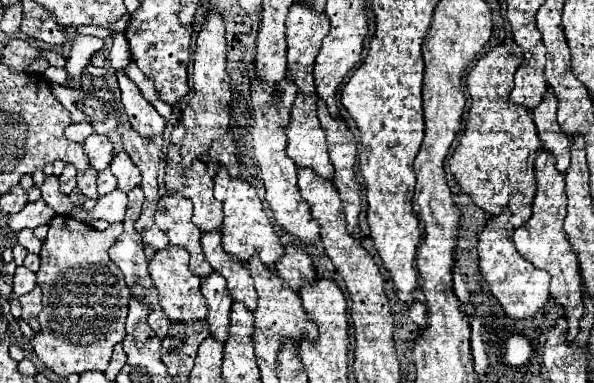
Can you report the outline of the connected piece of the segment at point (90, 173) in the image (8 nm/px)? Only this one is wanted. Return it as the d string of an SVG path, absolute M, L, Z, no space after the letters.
M89 165L89 169L77 173L77 187L81 189L83 195L87 195L87 197L99 197L99 195L97 195L95 179L97 179L97 171L95 171L91 165Z

